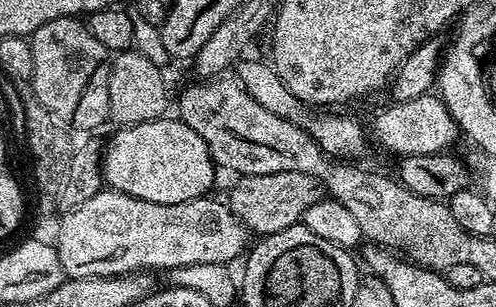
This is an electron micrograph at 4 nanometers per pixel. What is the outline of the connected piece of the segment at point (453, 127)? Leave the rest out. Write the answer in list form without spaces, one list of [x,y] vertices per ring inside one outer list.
[[[427,94],[420,98],[412,98],[411,100],[399,100],[389,105],[374,120],[374,132],[372,128],[372,136],[379,140],[384,147],[390,152],[395,152],[395,157],[403,156],[427,156],[428,154],[436,154],[437,152],[445,152],[451,146],[450,143],[454,139],[459,139],[458,123],[452,118],[450,111],[447,110],[446,104],[434,94]]]

